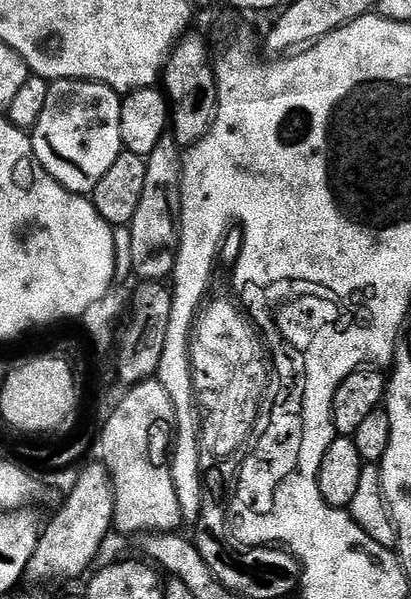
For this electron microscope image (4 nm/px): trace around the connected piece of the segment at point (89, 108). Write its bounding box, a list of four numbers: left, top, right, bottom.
[31,79,122,196]

